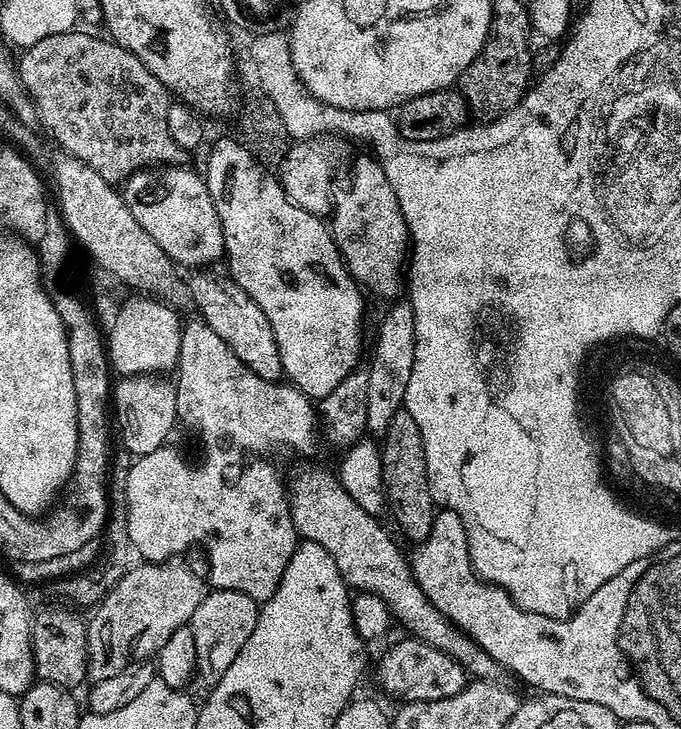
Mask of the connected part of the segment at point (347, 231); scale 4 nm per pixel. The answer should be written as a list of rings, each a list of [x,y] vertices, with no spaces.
[[[365,154],[353,162],[348,189],[340,197],[335,197],[334,207],[330,213],[330,227],[334,242],[340,251],[340,257],[344,259],[345,266],[348,267],[348,271],[356,279],[357,284],[363,286],[369,293],[372,291],[381,296],[384,302],[395,301],[405,291],[406,261],[410,256],[408,227],[398,198],[394,194],[394,186],[390,186],[384,168],[375,156]]]

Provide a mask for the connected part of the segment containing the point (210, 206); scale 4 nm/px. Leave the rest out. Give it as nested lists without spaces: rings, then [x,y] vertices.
[[[164,166],[156,171],[135,172],[123,181],[122,195],[138,226],[162,246],[173,264],[184,270],[204,270],[211,260],[225,259],[222,222],[218,222],[218,210],[214,210],[214,198],[210,198],[203,175],[188,167]]]

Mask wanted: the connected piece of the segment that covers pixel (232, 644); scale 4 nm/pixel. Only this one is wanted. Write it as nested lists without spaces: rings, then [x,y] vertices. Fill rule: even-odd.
[[[217,588],[209,591],[194,610],[190,621],[192,633],[192,655],[196,662],[196,676],[204,679],[208,686],[216,684],[226,674],[226,669],[234,658],[238,658],[238,650],[246,646],[246,638],[256,625],[258,611],[257,601],[250,599],[246,594],[234,590]]]

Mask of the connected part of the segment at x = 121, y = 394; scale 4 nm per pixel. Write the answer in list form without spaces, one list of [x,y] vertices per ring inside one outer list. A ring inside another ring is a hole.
[[[159,375],[125,376],[114,384],[114,424],[120,427],[120,440],[132,458],[149,456],[169,443],[172,427],[177,427],[177,385]]]

